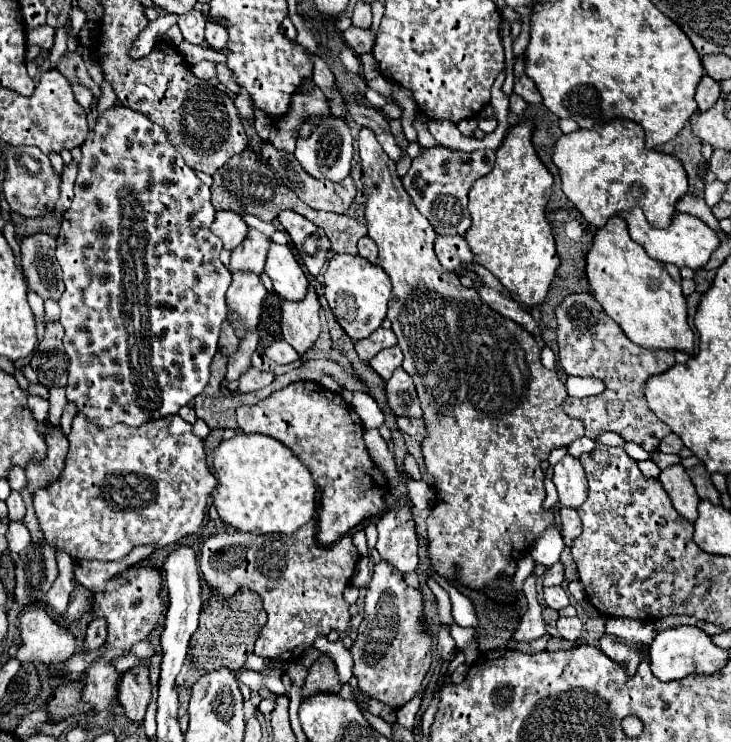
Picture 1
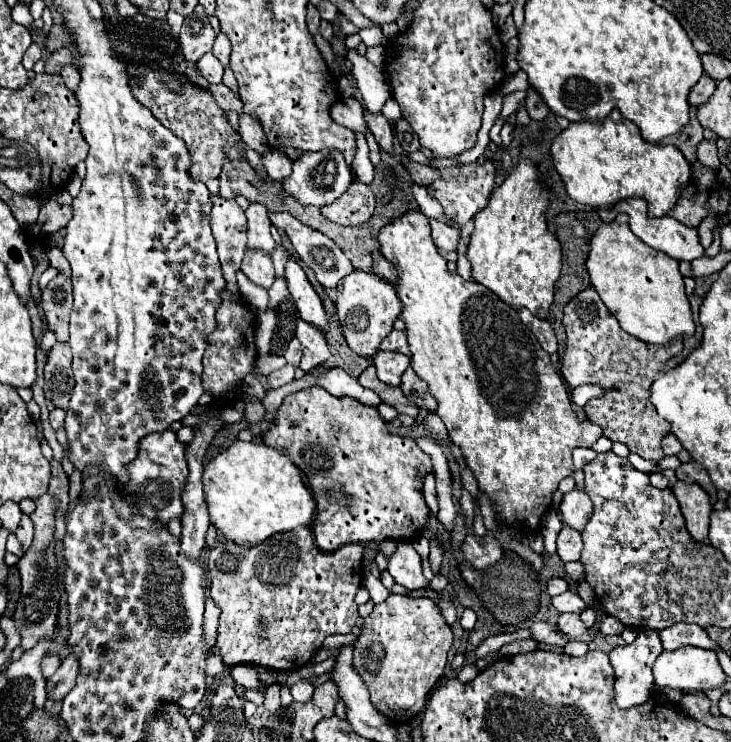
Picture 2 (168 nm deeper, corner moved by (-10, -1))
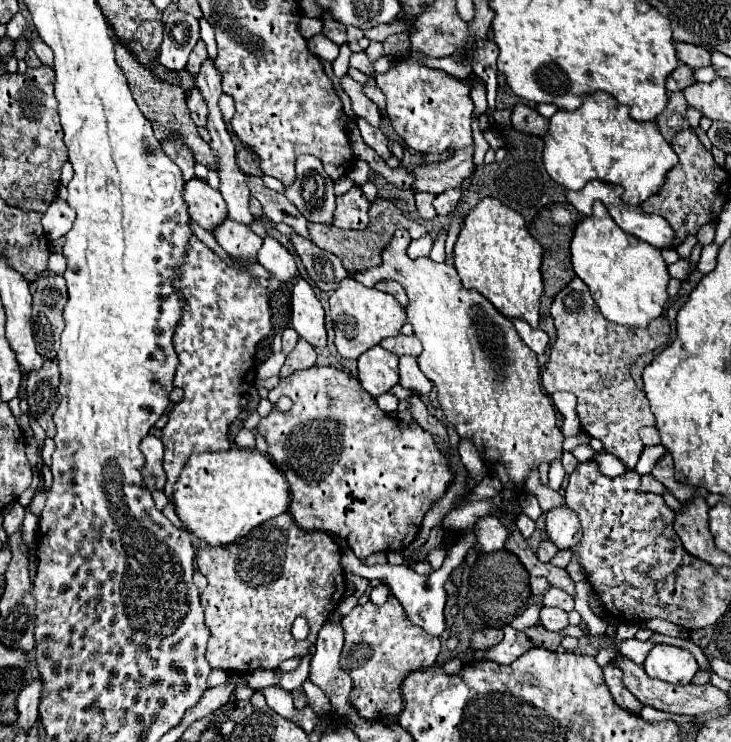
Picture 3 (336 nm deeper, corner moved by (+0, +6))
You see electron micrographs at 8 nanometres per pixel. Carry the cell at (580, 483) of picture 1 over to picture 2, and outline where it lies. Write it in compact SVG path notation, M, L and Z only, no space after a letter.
M574 490L574 492L564 494L558 516L560 516L560 520L562 520L566 526L570 526L570 528L582 532L584 526L588 524L590 516L592 516L590 498L586 498L586 492Z

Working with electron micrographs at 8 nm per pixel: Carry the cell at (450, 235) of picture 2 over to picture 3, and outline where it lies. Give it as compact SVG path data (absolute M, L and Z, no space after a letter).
M416 193L416 207L422 219L434 219L436 211L434 211L434 195L432 193Z

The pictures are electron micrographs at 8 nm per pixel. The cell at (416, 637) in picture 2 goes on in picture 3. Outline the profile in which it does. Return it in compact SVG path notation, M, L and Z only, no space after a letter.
M390 595L384 605L356 605L348 615L342 617L342 627L346 633L340 665L352 675L354 689L350 695L352 705L364 719L376 721L390 715L400 715L404 707L402 681L408 673L432 667L440 653L440 639L420 631L414 623L408 623L404 607Z

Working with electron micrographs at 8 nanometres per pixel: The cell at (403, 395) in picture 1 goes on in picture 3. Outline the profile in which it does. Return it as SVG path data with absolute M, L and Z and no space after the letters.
M412 355L400 357L400 385L416 395L428 395L432 389L432 381L420 371L416 357Z

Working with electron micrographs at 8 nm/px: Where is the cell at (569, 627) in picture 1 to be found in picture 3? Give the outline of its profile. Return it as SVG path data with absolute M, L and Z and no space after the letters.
M542 607L540 611L540 623L548 629L548 631L562 631L564 627L568 627L568 613L558 609L558 607Z

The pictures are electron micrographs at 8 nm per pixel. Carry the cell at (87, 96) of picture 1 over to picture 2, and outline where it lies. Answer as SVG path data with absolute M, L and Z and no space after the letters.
M64 66L60 76L64 78L64 84L74 92L74 86L78 86L78 70L76 70L76 66Z

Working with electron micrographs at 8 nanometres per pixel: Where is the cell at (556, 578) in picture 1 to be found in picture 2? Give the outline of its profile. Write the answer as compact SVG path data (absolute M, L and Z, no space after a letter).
M550 578L546 588L548 588L548 594L550 594L550 596L558 596L558 594L562 594L562 592L568 590L568 584L566 584L566 580L562 580L562 578Z

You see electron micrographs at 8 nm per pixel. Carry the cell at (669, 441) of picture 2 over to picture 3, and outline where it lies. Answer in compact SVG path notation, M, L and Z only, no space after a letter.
M644 427L640 431L640 439L644 441L644 445L658 445L660 443L660 435L658 435L656 427Z

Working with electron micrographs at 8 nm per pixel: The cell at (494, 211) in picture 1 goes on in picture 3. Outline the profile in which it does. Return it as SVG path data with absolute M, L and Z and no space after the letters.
M486 197L464 219L454 245L454 267L466 289L478 289L506 317L520 317L532 327L538 327L542 253L544 249L530 235L524 217L496 197Z

